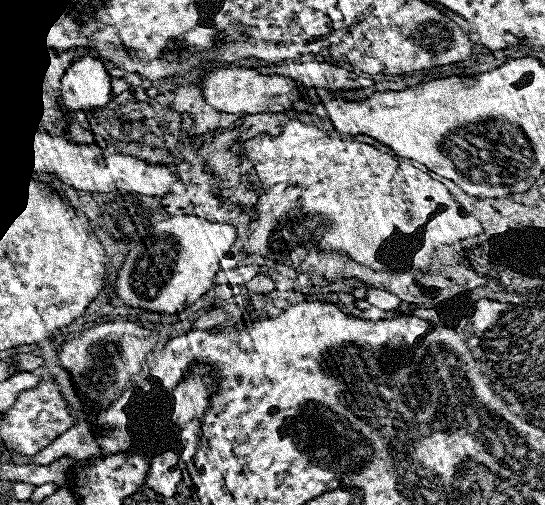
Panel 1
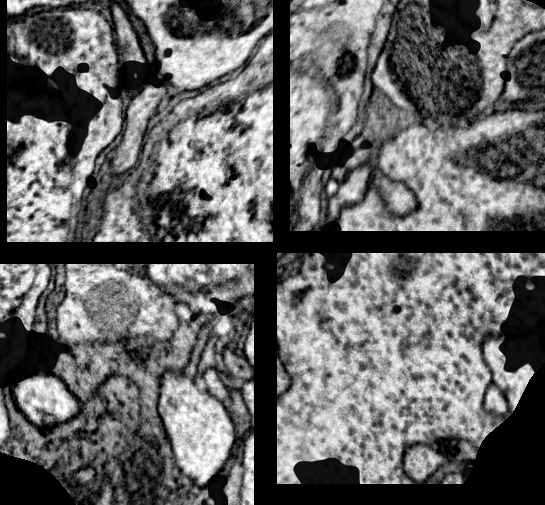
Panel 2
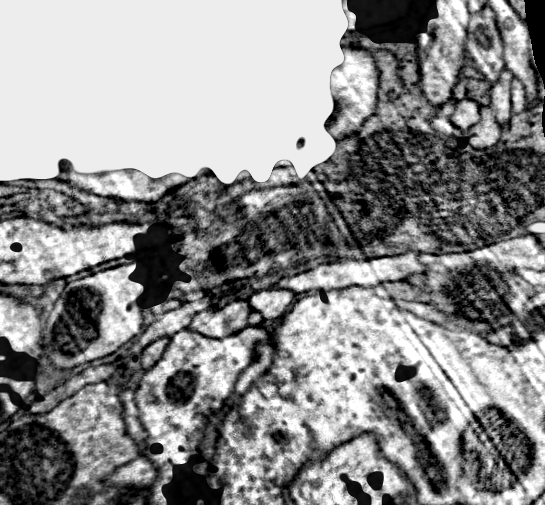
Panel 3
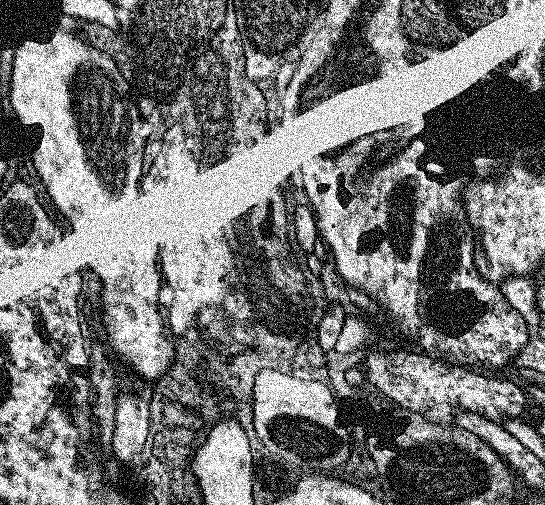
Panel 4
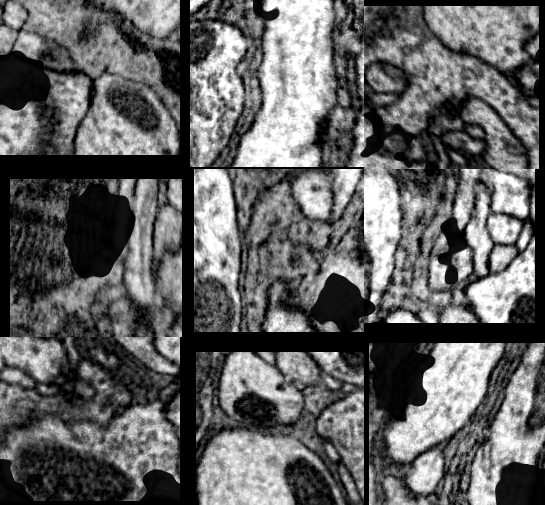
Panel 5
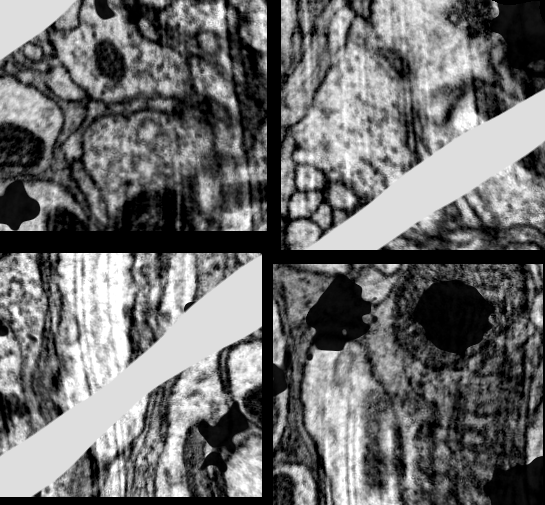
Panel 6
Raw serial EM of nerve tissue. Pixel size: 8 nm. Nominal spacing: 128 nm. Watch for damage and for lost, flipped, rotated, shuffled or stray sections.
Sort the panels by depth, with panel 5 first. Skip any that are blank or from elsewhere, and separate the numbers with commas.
5, 6, 3, 4, 1, 2

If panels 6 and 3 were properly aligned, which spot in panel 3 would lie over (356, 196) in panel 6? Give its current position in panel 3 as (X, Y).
(285, 363)

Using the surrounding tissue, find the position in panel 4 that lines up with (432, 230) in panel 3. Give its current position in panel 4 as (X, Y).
(221, 47)

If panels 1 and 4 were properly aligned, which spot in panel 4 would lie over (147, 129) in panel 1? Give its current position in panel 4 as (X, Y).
(190, 470)

